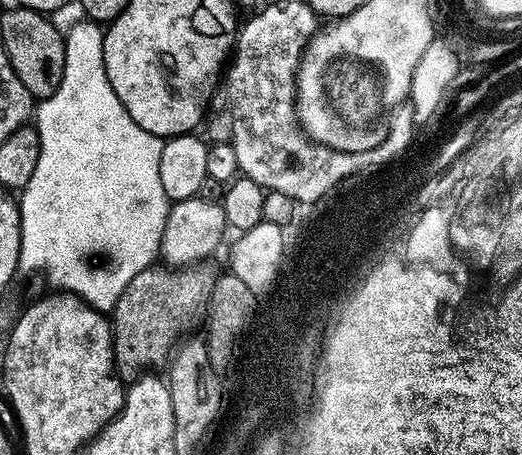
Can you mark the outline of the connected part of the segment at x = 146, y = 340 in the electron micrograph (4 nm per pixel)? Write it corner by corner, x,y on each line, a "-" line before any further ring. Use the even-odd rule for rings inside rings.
151,266
140,270
132,282
120,294
112,313
112,335
114,337
114,366
119,377
131,378
141,377
143,374
153,373
156,369
167,367
171,359
170,351
178,344
178,339
185,332
190,332
199,326
204,313
208,308
210,292
214,288
215,277
201,276
194,266

